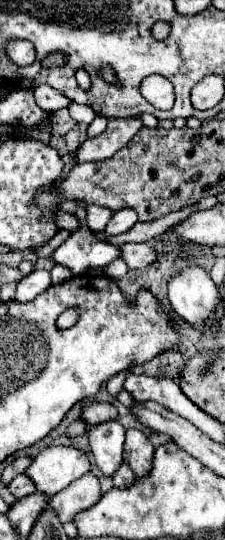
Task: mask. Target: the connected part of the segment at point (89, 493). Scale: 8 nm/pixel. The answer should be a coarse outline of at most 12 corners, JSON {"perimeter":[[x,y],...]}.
{"perimeter":[[92,473],[56,493],[50,507],[60,523],[92,507],[100,483]]}

